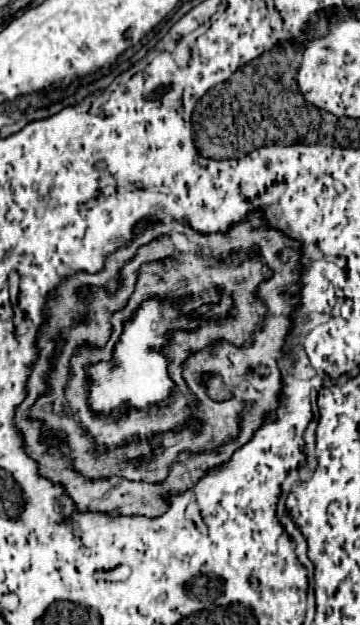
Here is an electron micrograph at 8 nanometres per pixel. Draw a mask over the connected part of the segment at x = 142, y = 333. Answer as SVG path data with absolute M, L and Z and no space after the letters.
M150 296L142 300L142 304L134 310L132 318L124 322L124 330L114 346L110 362L84 366L88 378L88 408L96 416L104 416L104 418L110 418L116 410L122 412L148 410L150 408L148 404L160 400L160 394L164 394L164 386L168 392L168 382L173 382L168 375L168 360L161 354L161 349L169 343L168 330L173 328L192 330L198 326L198 322L195 318L178 318L177 310L172 307L171 301L160 302L158 296Z

